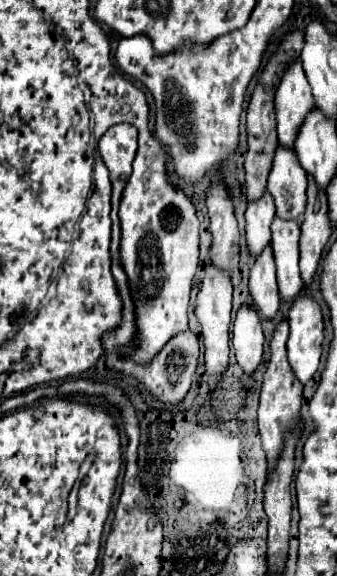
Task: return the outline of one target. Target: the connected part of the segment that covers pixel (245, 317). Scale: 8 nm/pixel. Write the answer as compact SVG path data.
M240 306L236 312L232 342L236 348L236 360L242 366L244 374L254 374L258 364L262 362L264 350L264 334L262 334L262 318L252 306Z

